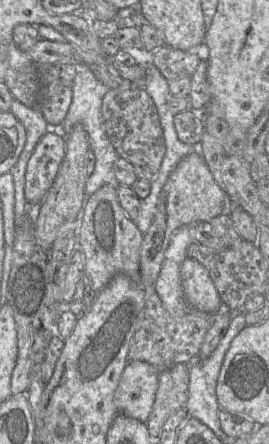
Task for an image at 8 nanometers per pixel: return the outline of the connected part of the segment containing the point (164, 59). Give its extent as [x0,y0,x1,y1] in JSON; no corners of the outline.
[152,44,208,82]

